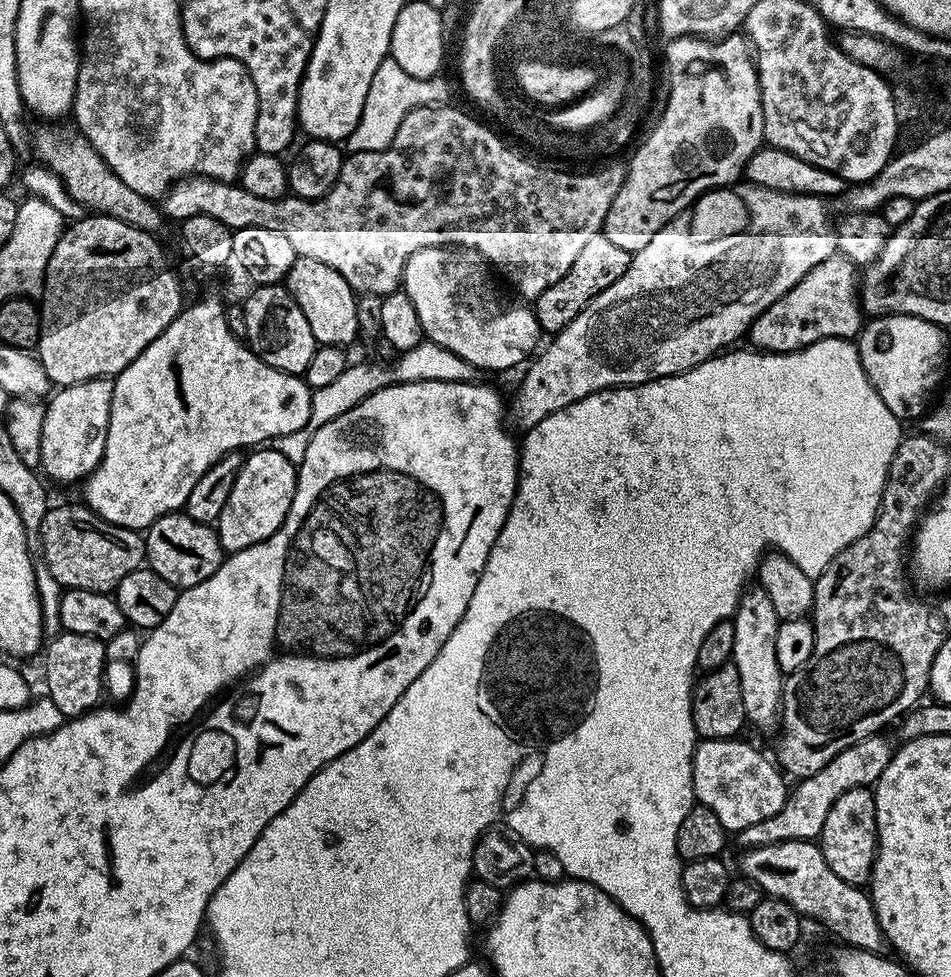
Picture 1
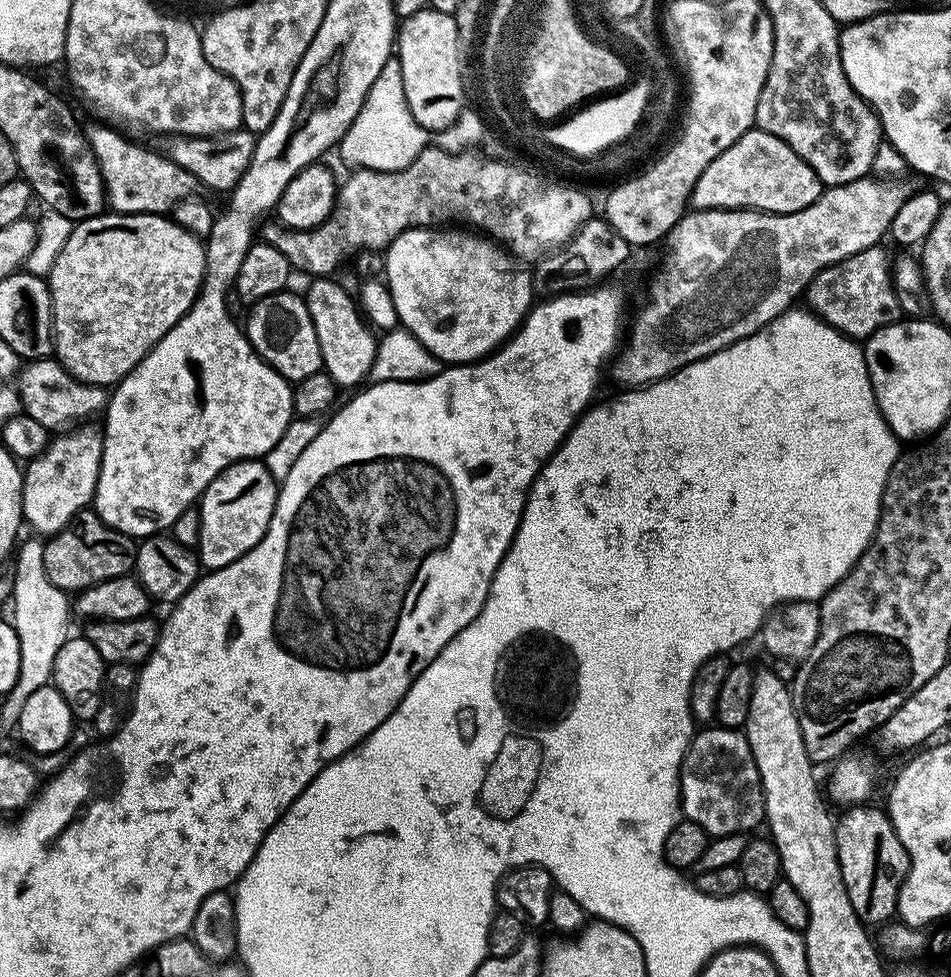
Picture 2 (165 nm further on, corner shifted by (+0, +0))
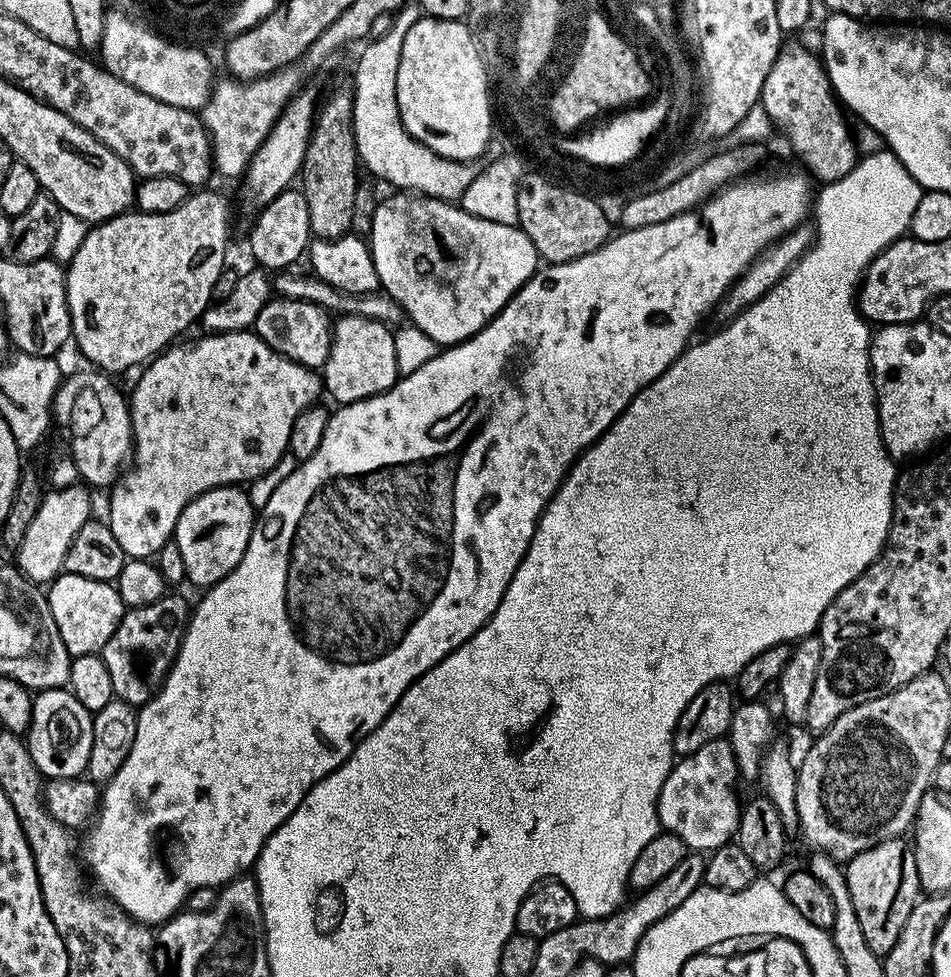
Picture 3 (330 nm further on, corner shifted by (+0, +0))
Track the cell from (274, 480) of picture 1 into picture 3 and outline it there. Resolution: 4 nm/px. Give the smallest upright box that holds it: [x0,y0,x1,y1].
[174,487,253,590]

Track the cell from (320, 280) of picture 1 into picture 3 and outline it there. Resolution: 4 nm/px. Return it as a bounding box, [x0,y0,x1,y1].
[322,315,398,405]

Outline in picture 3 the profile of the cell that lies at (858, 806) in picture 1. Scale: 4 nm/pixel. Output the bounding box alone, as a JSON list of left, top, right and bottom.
[843,839,922,958]

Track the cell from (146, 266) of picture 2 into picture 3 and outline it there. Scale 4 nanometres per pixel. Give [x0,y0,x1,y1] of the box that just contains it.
[64,190,232,374]

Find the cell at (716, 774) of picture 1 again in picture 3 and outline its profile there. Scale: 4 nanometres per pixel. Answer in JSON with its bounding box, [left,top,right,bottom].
[656,739,742,854]

